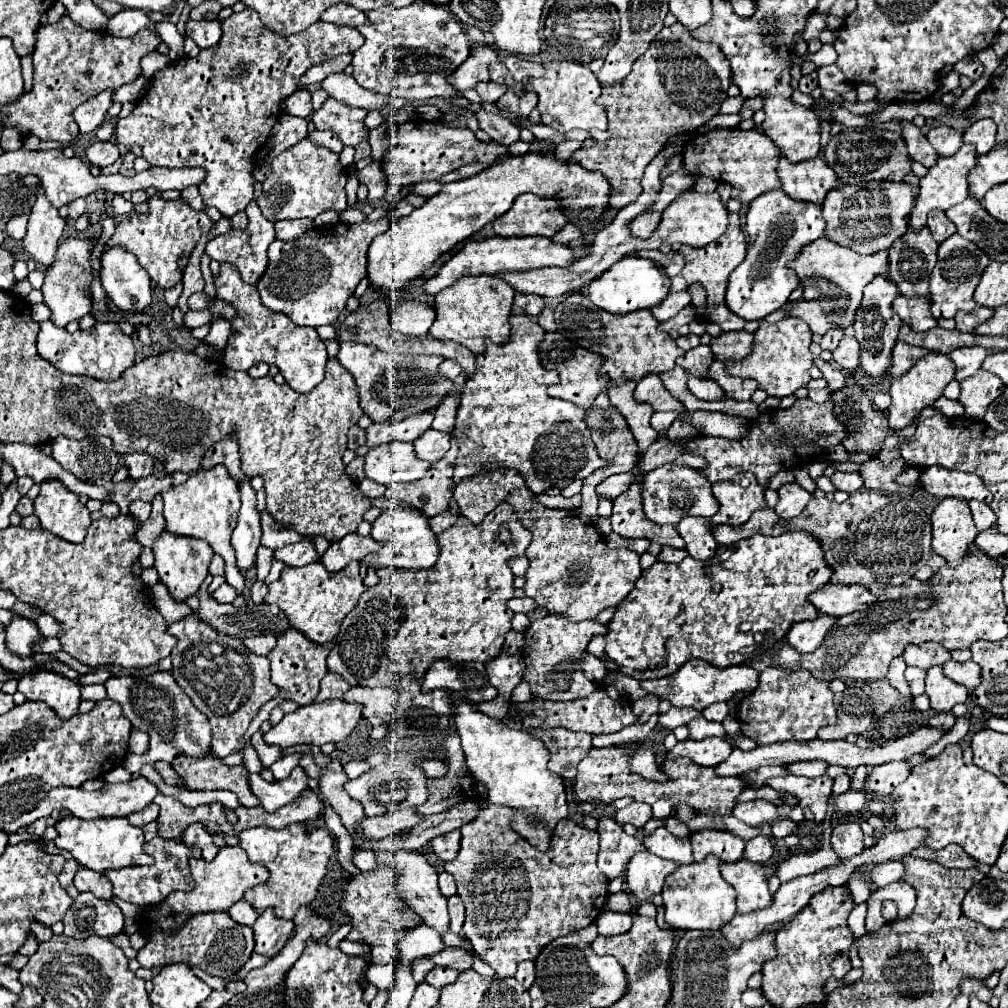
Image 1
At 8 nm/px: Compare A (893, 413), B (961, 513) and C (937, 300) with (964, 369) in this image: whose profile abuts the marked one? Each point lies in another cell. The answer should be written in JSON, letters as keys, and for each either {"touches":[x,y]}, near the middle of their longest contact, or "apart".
{"A":{"touches":[954,365]},"B":"apart","C":"apart"}

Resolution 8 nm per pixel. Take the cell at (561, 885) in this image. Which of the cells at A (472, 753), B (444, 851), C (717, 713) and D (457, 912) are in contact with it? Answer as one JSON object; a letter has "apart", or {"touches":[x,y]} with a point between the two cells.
{"A":{"touches":[520,833]},"B":{"touches":[459,847]},"C":"apart","D":{"touches":[464,908]}}

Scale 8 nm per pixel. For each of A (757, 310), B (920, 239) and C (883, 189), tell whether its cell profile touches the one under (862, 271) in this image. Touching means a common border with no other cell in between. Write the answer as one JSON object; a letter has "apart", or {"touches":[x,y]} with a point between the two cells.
{"A":{"touches":[796,259]},"B":{"touches":[888,263]},"C":{"touches":[851,248]}}

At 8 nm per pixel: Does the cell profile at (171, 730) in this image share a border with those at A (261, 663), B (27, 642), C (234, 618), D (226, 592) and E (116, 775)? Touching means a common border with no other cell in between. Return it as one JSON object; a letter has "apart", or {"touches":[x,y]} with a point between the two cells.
{"A":{"touches":[196,708]},"B":"apart","C":"apart","D":"apart","E":{"touches":[127,769]}}

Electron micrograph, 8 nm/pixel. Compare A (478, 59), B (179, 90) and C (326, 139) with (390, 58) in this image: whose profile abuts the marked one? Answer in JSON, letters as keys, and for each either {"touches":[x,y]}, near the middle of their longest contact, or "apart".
{"A":{"touches":[455,70]},"B":{"touches":[363,40]},"C":"apart"}

